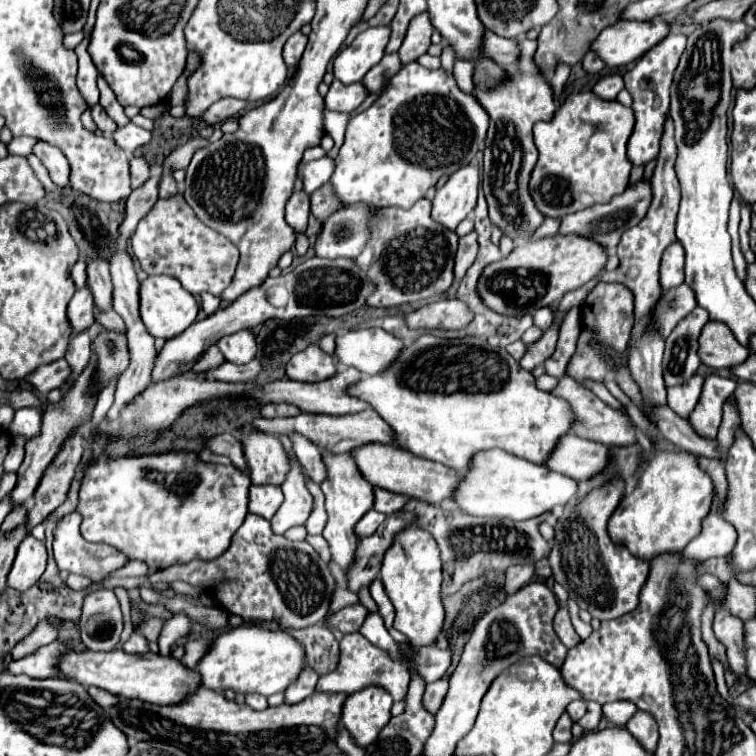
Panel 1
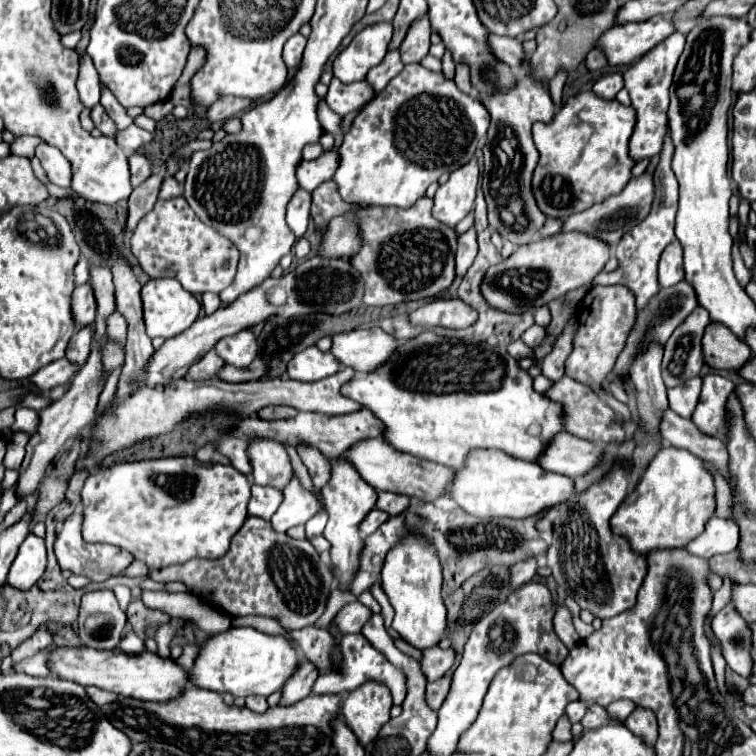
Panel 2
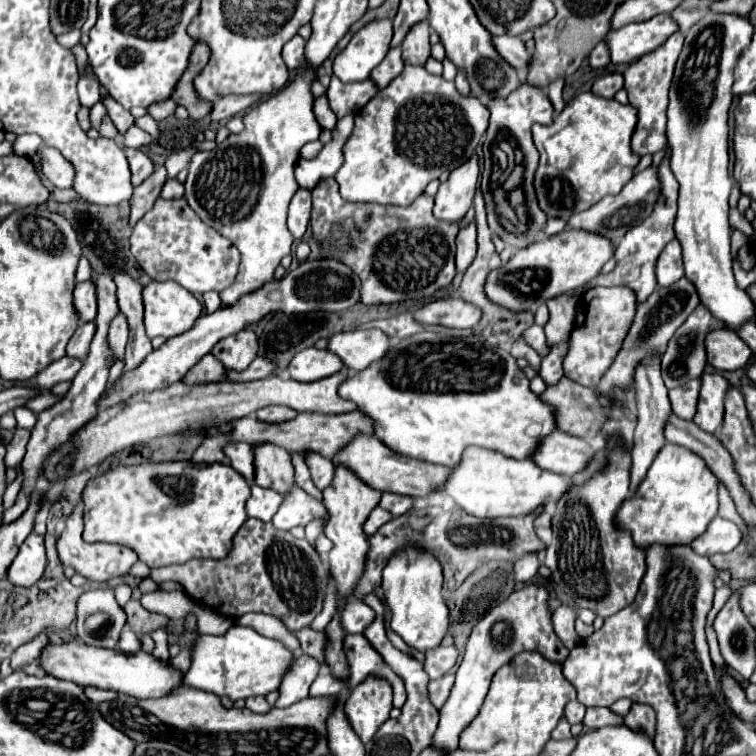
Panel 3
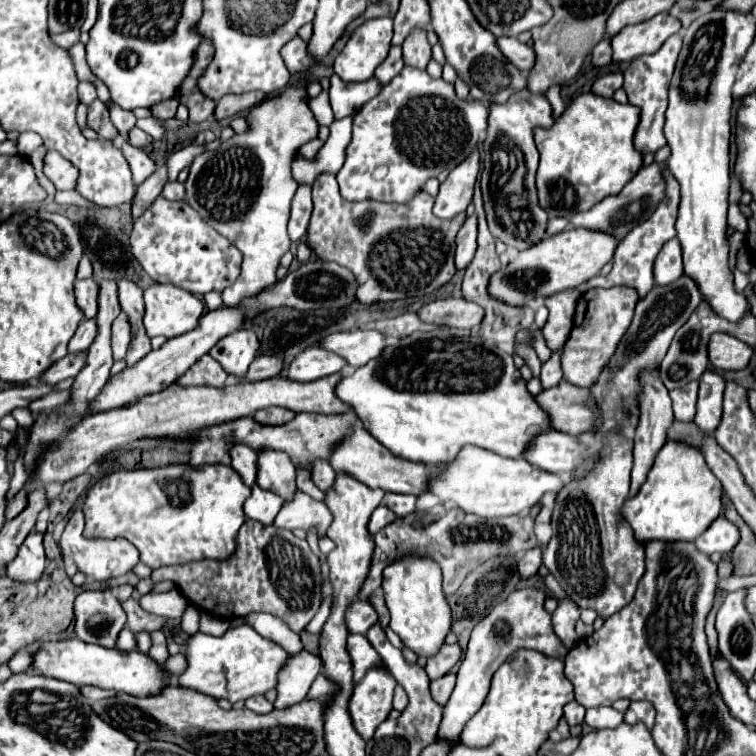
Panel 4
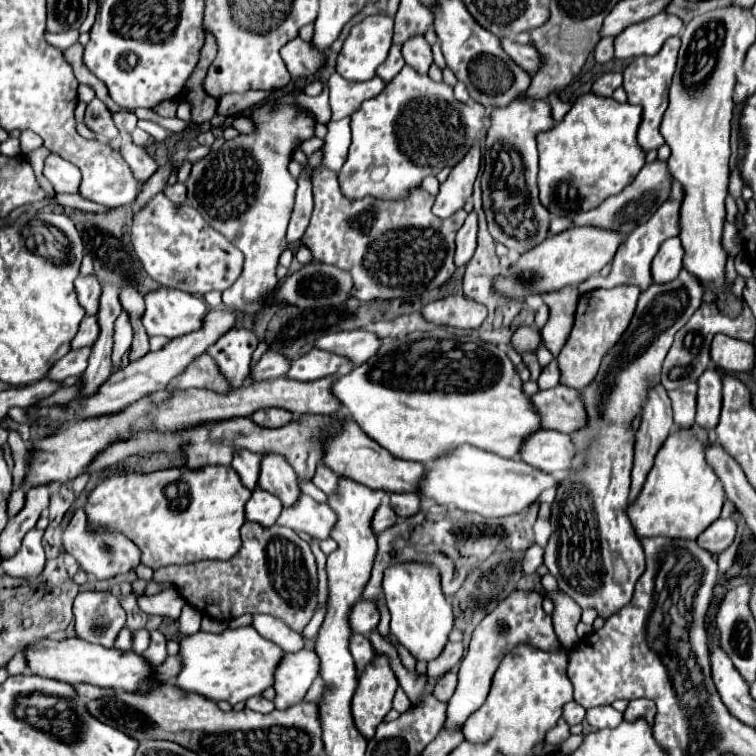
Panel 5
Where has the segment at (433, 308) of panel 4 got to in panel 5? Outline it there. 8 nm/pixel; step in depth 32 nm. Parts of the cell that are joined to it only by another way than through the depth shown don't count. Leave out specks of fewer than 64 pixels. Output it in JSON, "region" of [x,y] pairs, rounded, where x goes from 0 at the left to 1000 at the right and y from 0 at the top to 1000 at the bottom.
{"region":[[[601,389],[569,399],[566,405],[561,405],[558,415],[563,418],[563,423],[577,429],[601,434],[632,434],[643,423],[646,407],[630,397],[616,394],[614,389]]]}

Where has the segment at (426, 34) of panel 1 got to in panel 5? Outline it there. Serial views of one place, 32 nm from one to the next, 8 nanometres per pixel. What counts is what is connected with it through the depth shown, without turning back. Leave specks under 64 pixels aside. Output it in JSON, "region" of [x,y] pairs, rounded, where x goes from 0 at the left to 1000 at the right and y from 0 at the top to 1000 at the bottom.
{"region":[[[550,48],[532,61],[532,71],[540,87],[545,87],[553,98],[566,98],[571,87],[571,66],[561,48]]]}

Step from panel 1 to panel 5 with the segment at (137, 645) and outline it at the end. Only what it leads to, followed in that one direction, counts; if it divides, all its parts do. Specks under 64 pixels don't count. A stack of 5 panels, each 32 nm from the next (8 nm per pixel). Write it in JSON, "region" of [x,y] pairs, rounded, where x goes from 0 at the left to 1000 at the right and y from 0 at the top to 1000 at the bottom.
{"region":[[[161,831],[156,844],[153,844],[153,849],[151,849],[151,857],[156,857],[156,860],[172,860],[172,854],[175,854],[175,836],[169,831]]]}

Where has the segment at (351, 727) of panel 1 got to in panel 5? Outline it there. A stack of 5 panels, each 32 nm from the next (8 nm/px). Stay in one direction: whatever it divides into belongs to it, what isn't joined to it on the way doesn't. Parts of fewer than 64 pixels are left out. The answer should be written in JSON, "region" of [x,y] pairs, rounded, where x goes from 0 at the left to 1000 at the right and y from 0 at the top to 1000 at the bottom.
{"region":[[[497,862],[487,884],[481,884],[466,923],[468,958],[481,976],[489,979],[492,968],[497,968],[497,960],[519,939],[519,923],[526,907],[526,897],[516,881],[513,868]]]}

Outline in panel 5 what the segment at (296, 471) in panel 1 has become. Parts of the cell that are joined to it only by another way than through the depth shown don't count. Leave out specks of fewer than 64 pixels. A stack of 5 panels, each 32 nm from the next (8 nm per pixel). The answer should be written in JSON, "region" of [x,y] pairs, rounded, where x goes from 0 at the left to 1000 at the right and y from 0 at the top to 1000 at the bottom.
{"region":[[[399,653],[392,664],[392,672],[373,675],[368,693],[394,704],[407,704],[418,714],[431,714],[437,712],[437,701],[444,693],[444,680],[437,675],[437,669],[426,669],[410,656]]]}

